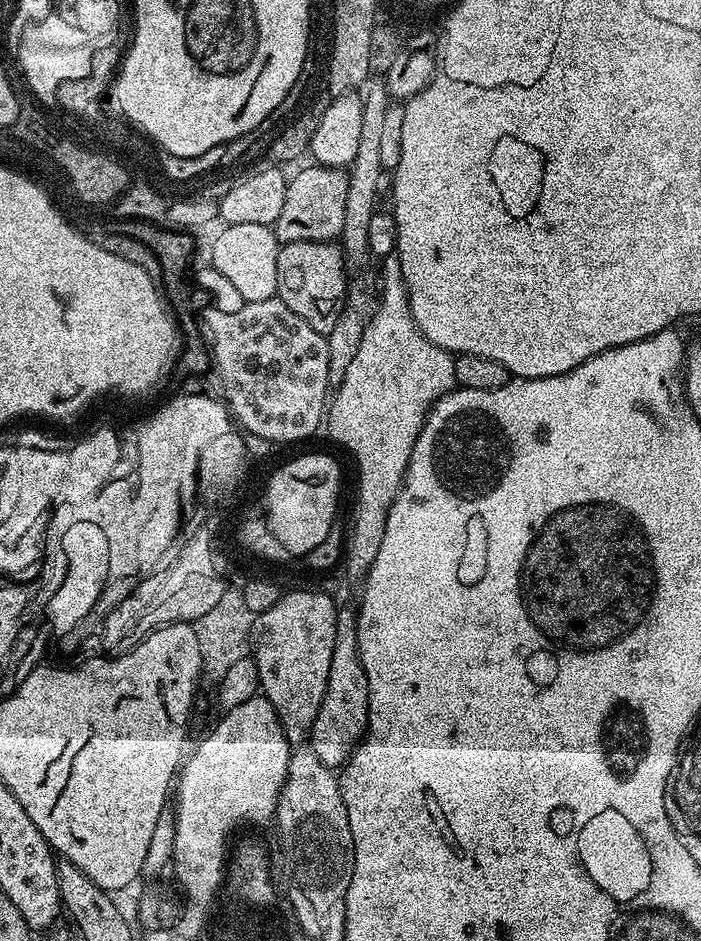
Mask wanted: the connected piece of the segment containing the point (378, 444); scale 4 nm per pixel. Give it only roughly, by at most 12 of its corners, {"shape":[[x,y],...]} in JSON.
{"shape":[[402,276],[326,408],[356,459],[342,559],[356,582],[428,411],[457,387],[453,353],[418,330]]}

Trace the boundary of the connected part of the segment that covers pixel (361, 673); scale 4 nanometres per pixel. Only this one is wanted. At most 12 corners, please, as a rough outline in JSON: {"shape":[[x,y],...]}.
{"shape":[[355,607],[337,611],[334,658],[310,733],[343,769],[368,730]]}

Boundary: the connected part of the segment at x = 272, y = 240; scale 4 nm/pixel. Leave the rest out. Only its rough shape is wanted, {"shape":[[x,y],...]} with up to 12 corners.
{"shape":[[229,224],[212,267],[245,302],[276,296],[280,241],[269,226]]}

